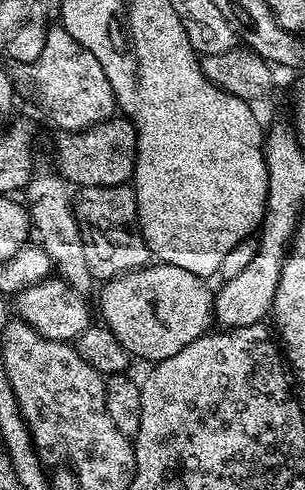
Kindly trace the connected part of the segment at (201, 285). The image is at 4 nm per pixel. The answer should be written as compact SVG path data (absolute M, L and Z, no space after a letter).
M152 262L136 271L127 271L115 279L106 280L102 284L103 292L99 295L99 307L103 310L102 322L121 341L128 356L148 359L154 365L173 357L173 353L181 353L185 345L200 339L212 326L215 313L215 291L202 275L189 273L189 269L177 269L177 265Z

